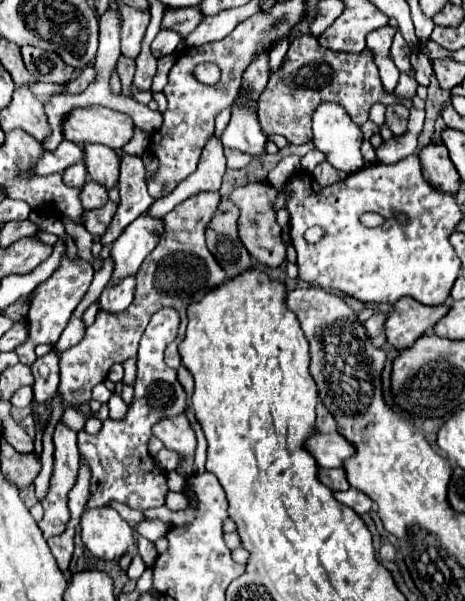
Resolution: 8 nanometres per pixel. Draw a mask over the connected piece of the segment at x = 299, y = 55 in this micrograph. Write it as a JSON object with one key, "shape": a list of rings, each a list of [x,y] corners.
{"shape":[[[300,34],[292,38],[282,66],[270,74],[268,86],[260,94],[258,118],[262,132],[280,134],[290,144],[306,144],[312,140],[310,118],[314,106],[326,100],[342,104],[358,126],[368,120],[370,106],[376,102],[382,102],[386,106],[396,102],[408,108],[412,106],[410,100],[398,100],[394,94],[382,94],[382,82],[378,78],[378,68],[374,66],[374,56],[370,56],[370,50],[364,50],[362,54],[332,52],[322,48],[310,34]]]}

